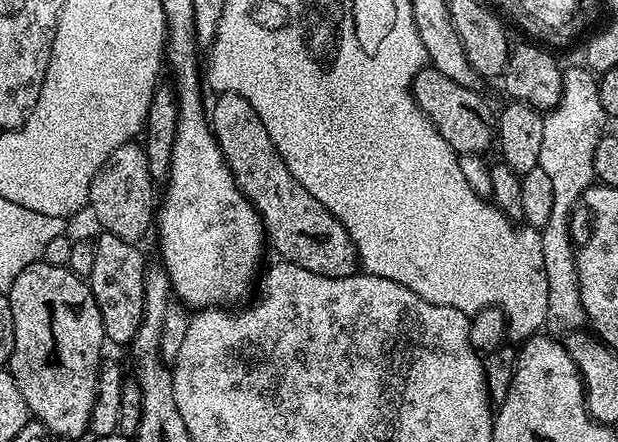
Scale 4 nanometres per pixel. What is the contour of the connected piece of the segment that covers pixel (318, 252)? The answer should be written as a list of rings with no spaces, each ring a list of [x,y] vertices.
[[[224,91],[215,99],[218,100],[214,107],[212,103],[208,111],[210,129],[214,132],[236,185],[262,218],[262,230],[266,232],[269,246],[274,246],[278,254],[275,256],[279,260],[300,265],[300,269],[308,269],[308,273],[320,273],[320,277],[335,279],[355,274],[360,267],[358,251],[354,248],[348,229],[344,229],[341,221],[332,217],[332,213],[328,213],[328,209],[324,209],[324,205],[320,205],[320,201],[316,201],[316,197],[312,197],[312,193],[308,193],[308,189],[304,189],[304,185],[300,185],[292,173],[288,173],[288,165],[284,165],[284,157],[280,157],[276,145],[272,145],[272,137],[268,137],[268,129],[264,129],[264,121],[260,121],[256,109],[252,109],[252,105],[248,105],[248,101],[236,93]]]

